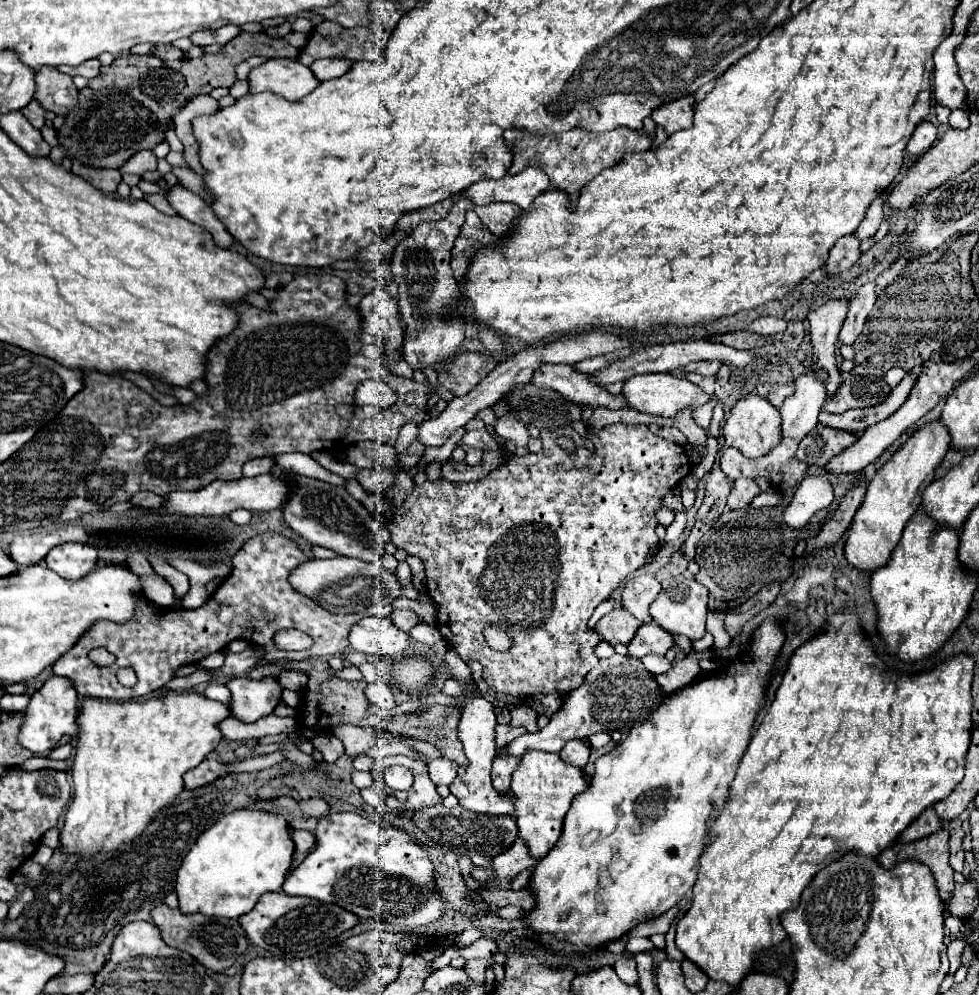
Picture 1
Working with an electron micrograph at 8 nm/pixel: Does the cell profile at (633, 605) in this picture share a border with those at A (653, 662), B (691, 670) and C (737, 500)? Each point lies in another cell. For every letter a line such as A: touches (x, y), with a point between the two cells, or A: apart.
A: apart
B: apart
C: apart

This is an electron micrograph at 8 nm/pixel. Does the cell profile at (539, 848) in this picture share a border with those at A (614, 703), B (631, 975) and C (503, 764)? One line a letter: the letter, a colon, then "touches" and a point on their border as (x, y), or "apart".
A: touches (539, 750)
B: apart
C: touches (511, 774)

